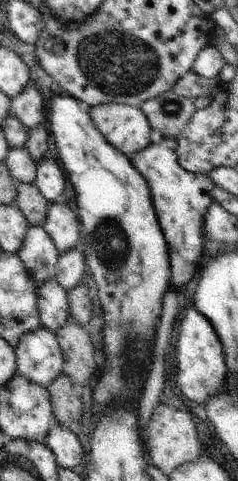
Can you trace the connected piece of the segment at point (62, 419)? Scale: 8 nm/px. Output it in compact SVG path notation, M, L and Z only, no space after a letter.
M59 374L48 386L48 391L52 400L54 420L58 424L63 428L69 428L73 422L81 420L83 402L77 396L77 390L69 376Z

